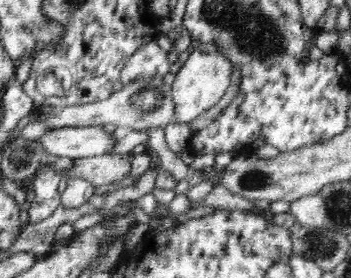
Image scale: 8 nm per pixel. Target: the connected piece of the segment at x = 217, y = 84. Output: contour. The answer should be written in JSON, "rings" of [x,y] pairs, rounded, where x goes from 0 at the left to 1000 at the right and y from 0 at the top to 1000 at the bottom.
{"rings":[[[567,173],[553,180],[527,230],[510,248],[487,306],[484,345],[499,388],[501,442],[541,442],[613,381],[652,317],[658,259],[667,252],[667,209],[635,198],[630,183],[581,191]]]}

